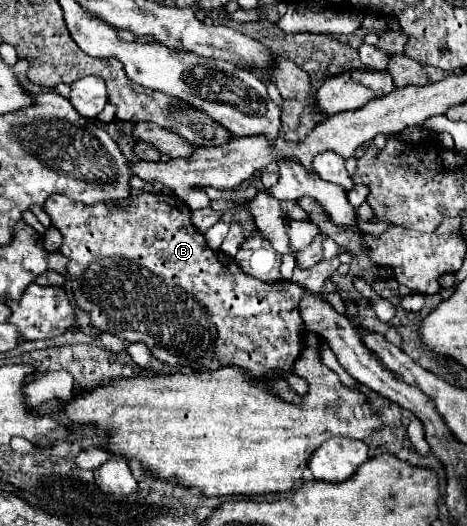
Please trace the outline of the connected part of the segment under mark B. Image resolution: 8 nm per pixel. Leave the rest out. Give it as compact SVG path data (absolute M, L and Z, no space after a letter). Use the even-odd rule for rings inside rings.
M53 193L45 205L43 211L51 217L53 227L57 227L63 233L63 245L61 245L61 253L69 259L67 263L67 273L71 275L71 291L75 297L75 305L85 311L91 317L91 325L99 331L117 335L119 339L125 341L143 341L149 351L153 353L155 359L159 359L161 363L169 365L169 367L185 367L189 371L215 371L227 365L237 365L243 369L249 369L251 377L255 383L269 383L273 391L279 391L279 395L285 401L299 401L301 397L289 389L289 385L279 377L279 371L283 373L291 373L297 359L301 357L301 349L303 349L303 319L301 313L297 309L303 287L299 287L293 281L277 281L277 283L263 283L263 281L255 281L253 277L249 277L247 273L241 271L241 267L225 253L221 251L211 251L205 243L203 233L191 223L191 209L175 195L163 195L163 193L141 193L141 195L133 195L125 201L119 203L95 203L95 205L85 205L85 203L75 203L71 199L67 199L61 193Z

